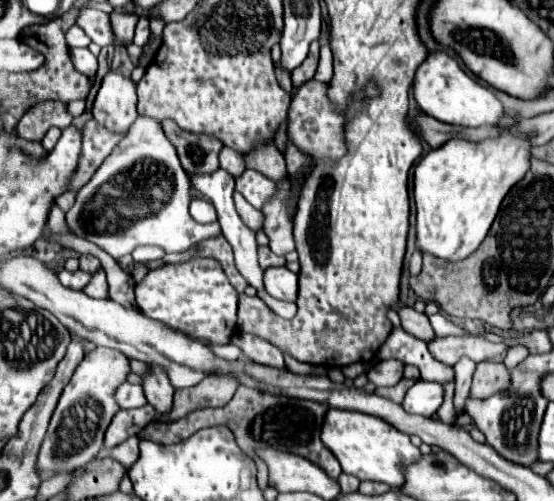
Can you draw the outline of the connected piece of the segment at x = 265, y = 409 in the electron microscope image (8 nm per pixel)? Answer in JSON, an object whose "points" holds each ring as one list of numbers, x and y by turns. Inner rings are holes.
{"points":[[240,386,236,390,234,398,226,406,194,410,194,412,186,414,184,418,180,418,176,422,168,422,168,424,152,422,152,424,148,424,148,428,144,428,144,438,158,442,158,444,176,444,180,440,186,440,188,436,192,436,200,428,226,424,234,432,236,442,240,444,240,448,248,456,260,458,254,452,256,448,268,448,268,446,270,448,286,448,286,452,300,454,300,456,312,460,314,464,318,464,320,468,324,468,330,478,338,478,342,468,340,468,336,456,320,440,320,430,322,430,324,416,328,412,328,408,330,406,324,402,300,400,300,398,290,398,290,396,274,396,274,394,258,392,258,390,248,388,248,386],[244,434,252,434,252,446]]}

